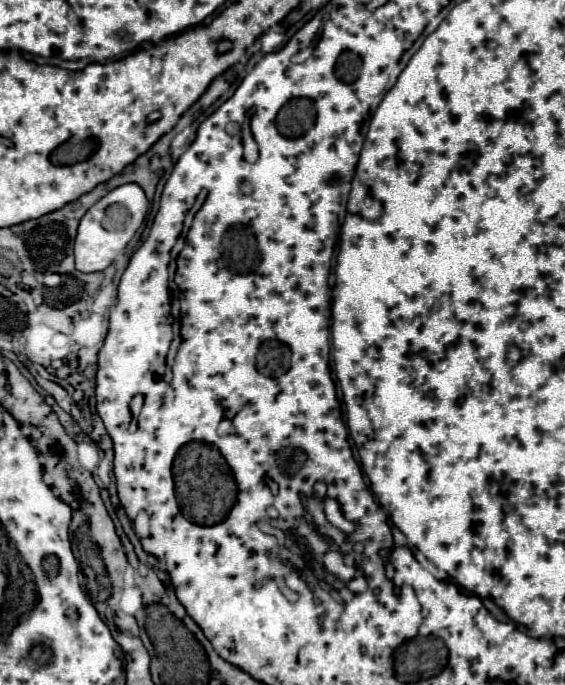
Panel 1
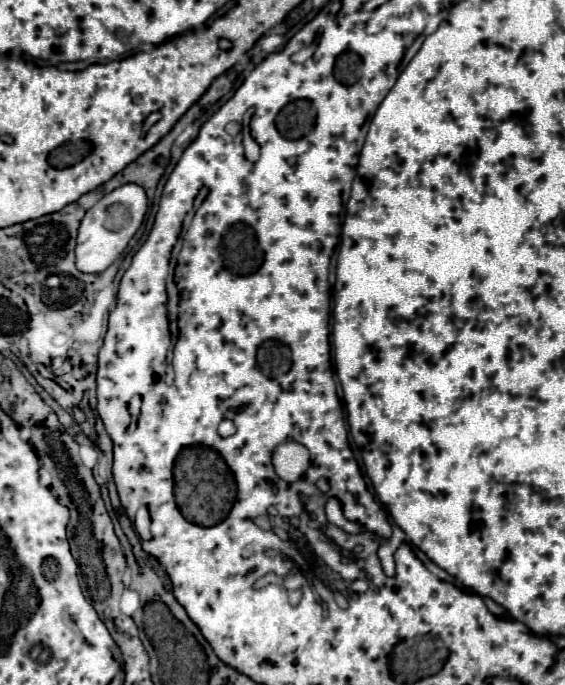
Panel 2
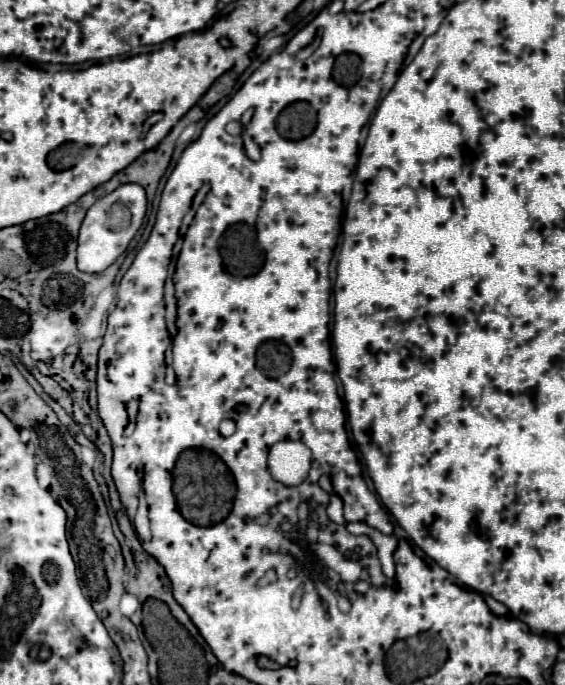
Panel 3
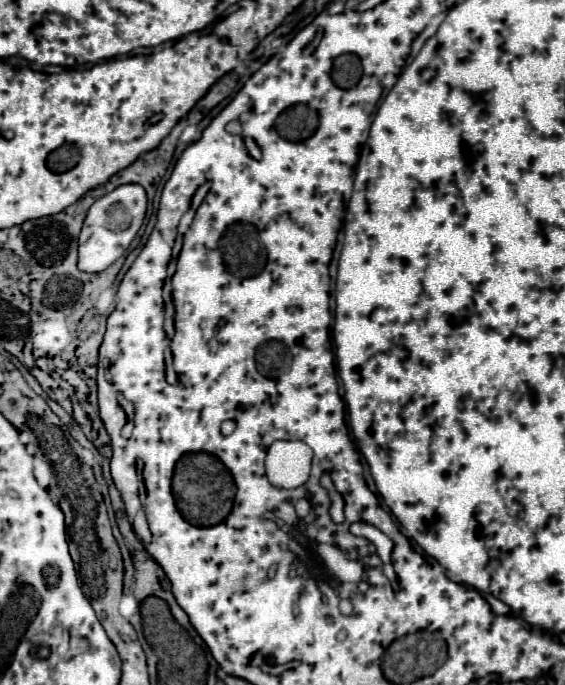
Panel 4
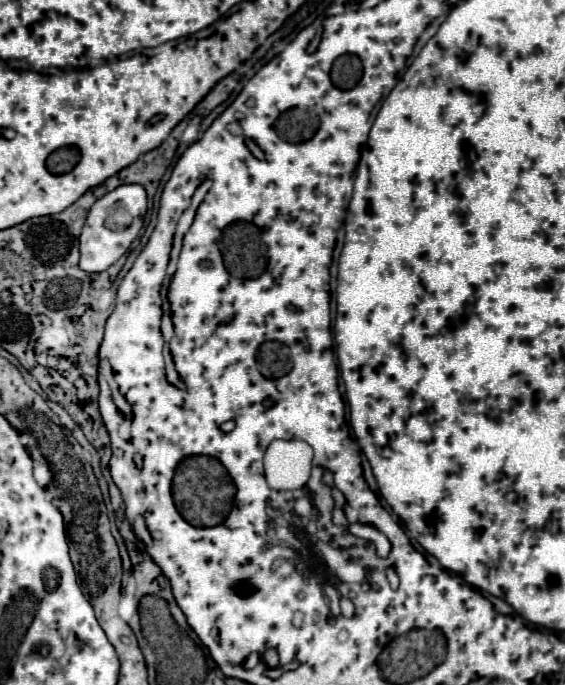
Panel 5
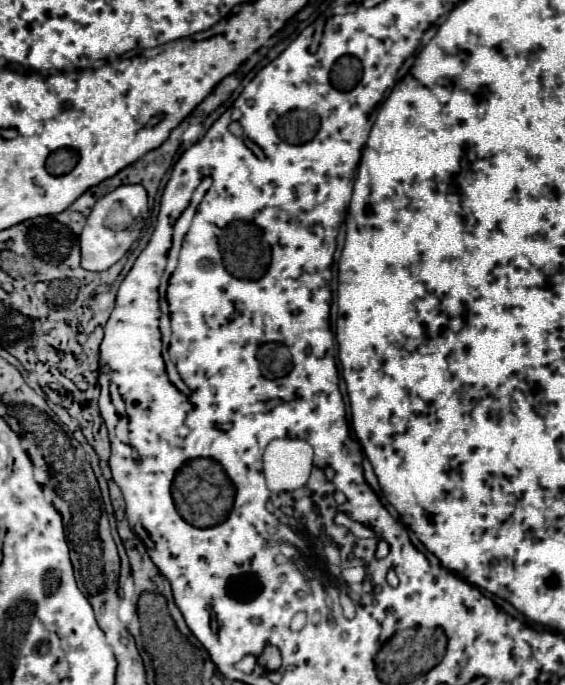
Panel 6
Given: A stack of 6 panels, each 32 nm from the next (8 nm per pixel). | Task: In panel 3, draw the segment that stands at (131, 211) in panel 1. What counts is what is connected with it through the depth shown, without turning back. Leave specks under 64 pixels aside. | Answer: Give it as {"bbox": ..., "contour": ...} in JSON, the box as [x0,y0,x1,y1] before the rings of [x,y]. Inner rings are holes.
{"bbox":[78,184,146,272],"contour":[[[122,184],[114,192],[98,198],[88,210],[80,236],[78,236],[78,270],[82,272],[102,272],[116,262],[120,254],[128,248],[130,240],[140,230],[146,216],[146,192],[140,184]]]}

